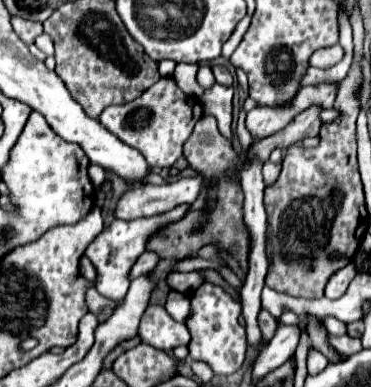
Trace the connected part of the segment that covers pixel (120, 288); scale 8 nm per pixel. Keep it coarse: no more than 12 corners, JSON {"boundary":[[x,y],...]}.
{"boundary":[[167,215],[113,221],[85,249],[97,291],[113,301],[129,289],[127,273],[147,237],[181,219]]}

